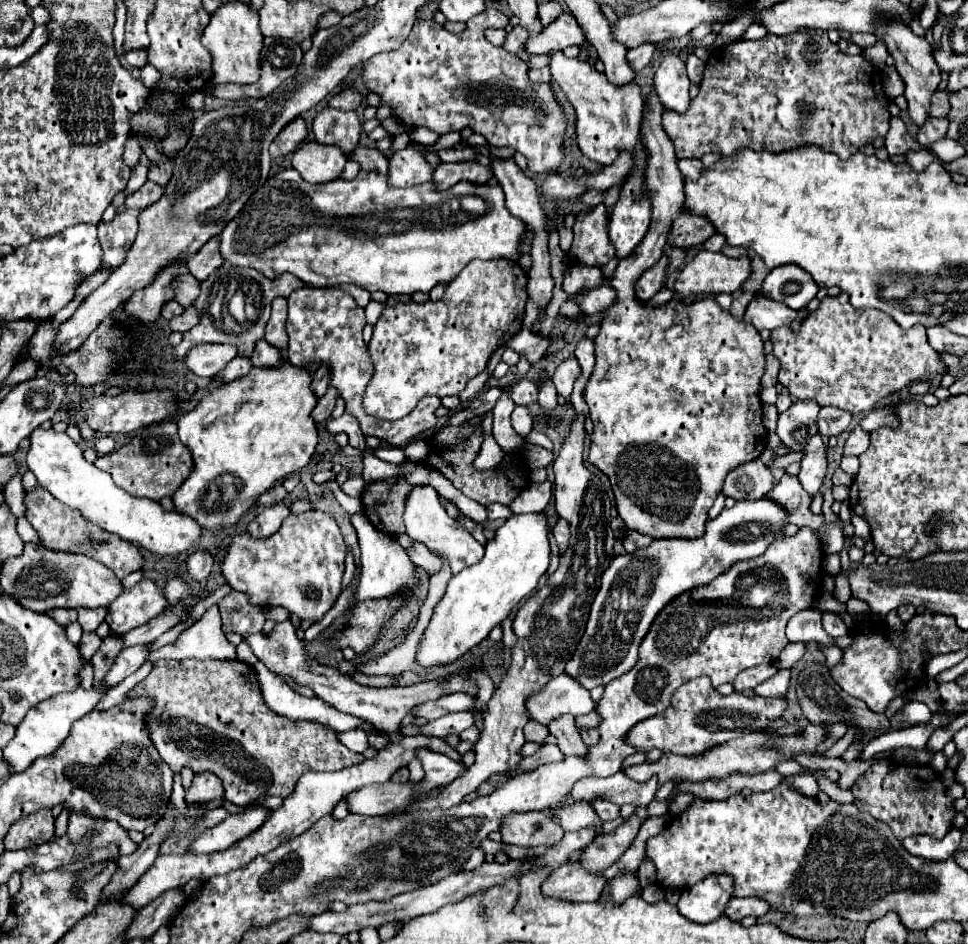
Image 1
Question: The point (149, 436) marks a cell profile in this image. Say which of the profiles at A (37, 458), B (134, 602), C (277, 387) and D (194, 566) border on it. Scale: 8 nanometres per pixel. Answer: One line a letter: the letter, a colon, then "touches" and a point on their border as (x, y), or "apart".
A: touches (121, 487)
B: apart
C: touches (191, 458)
D: apart

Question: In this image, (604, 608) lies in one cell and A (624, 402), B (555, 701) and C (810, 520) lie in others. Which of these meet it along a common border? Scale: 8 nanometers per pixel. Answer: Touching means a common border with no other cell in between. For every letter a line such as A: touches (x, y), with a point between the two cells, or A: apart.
A: touches (684, 537)
B: touches (577, 681)
C: touches (780, 506)

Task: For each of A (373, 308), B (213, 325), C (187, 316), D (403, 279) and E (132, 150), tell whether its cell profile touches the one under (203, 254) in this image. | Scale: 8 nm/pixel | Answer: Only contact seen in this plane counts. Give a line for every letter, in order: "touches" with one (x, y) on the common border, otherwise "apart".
A: apart
B: touches (213, 272)
C: apart
D: touches (220, 251)
E: apart

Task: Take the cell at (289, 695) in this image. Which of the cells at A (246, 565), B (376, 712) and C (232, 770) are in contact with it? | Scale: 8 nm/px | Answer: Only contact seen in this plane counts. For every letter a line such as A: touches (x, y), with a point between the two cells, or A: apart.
A: apart
B: touches (342, 711)
C: touches (282, 715)

